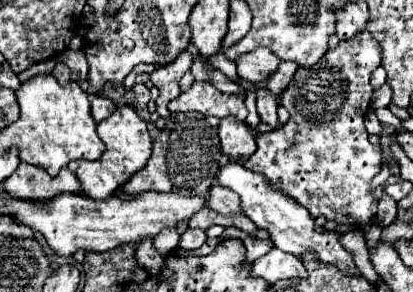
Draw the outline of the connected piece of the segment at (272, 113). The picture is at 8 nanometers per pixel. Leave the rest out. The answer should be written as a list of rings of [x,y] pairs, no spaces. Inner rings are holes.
[[[259,87],[257,89],[257,111],[259,111],[261,121],[271,125],[273,129],[277,129],[277,121],[279,121],[277,119],[277,107],[279,107],[277,97],[273,97],[267,87]]]

